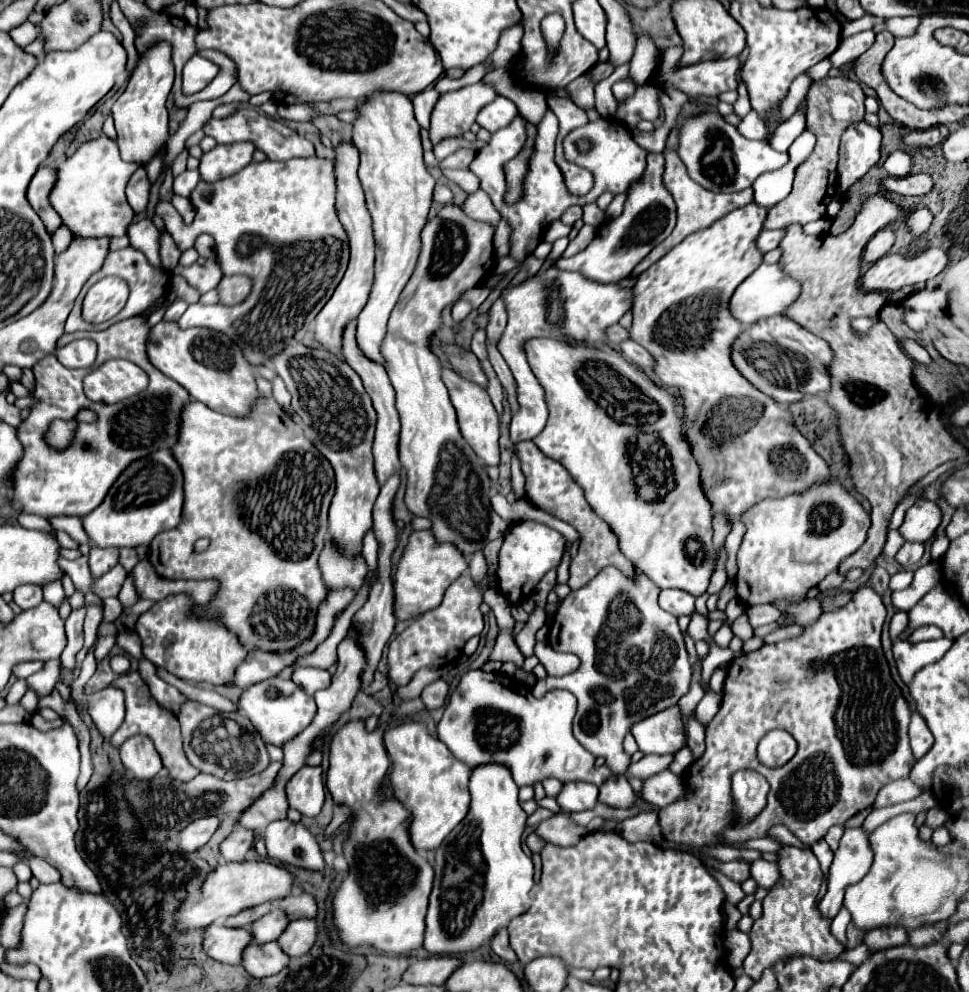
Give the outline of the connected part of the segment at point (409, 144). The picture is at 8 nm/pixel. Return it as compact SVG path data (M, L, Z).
M380 93L368 97L366 105L358 107L360 117L354 121L352 143L360 153L358 179L366 195L366 207L372 217L376 241L376 277L370 299L358 315L356 341L364 357L384 365L380 345L384 341L388 319L396 307L400 293L410 281L416 259L420 255L420 231L426 225L432 205L434 179L424 167L420 147L420 127L414 119L412 101L402 93Z

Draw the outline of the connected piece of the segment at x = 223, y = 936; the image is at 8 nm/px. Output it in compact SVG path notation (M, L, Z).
M212 923L204 933L204 951L230 965L242 963L244 949L254 941L254 935L250 929L230 929L220 923Z

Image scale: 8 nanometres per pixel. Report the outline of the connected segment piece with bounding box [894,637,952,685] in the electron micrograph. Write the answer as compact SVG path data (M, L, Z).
M946 637L938 641L920 641L920 643L910 643L906 639L896 641L894 659L904 683L908 685L918 669L922 669L928 663L936 663L950 647L952 647L952 641Z

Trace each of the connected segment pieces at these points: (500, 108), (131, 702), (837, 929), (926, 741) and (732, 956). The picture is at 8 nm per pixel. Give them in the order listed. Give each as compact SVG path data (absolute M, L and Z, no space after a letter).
M496 97L492 103L488 103L476 117L476 123L490 133L496 133L498 129L510 125L510 121L518 115L516 105L506 97Z
M134 671L126 673L118 681L114 681L112 685L120 687L124 691L124 695L126 695L126 719L118 727L118 731L112 735L112 745L120 747L128 737L138 735L138 733L140 735L148 735L154 741L154 745L156 745L156 749L158 749L158 753L160 753L160 757L162 757L162 761L168 767L168 771L170 771L172 777L176 777L176 779L192 779L192 777L196 777L198 771L196 771L196 767L192 767L188 763L188 759L184 755L184 749L182 749L182 735L180 735L180 723L178 723L178 719L172 717L168 711L164 711L152 699L152 695L148 691L148 685L142 681L140 673L134 673Z
M846 907L840 909L840 913L832 921L832 935L840 941L846 943L846 925L850 923L850 911Z
M918 711L912 713L912 721L910 721L910 745L916 759L926 755L926 751L934 745L934 737Z
M728 929L724 935L724 949L726 949L726 959L732 969L740 967L746 955L750 953L750 939L746 933L738 929Z

